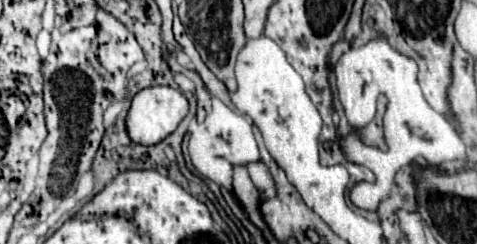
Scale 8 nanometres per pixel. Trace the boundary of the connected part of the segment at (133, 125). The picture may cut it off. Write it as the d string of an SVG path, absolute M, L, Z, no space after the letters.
M148 87L134 95L132 107L126 117L126 129L130 139L136 144L151 146L166 139L186 117L188 101L182 93L172 87Z

